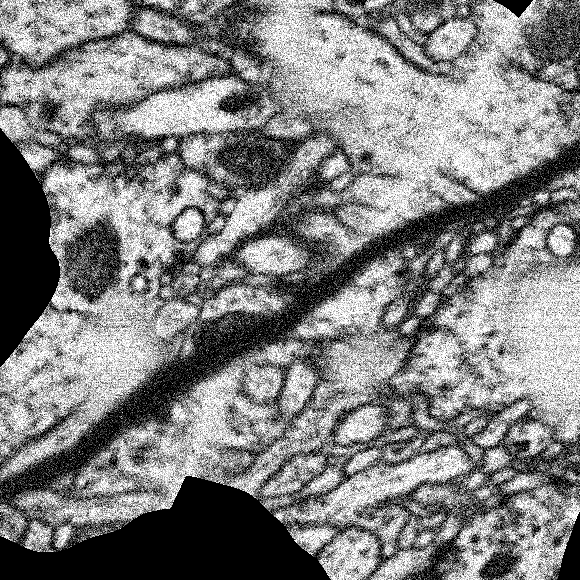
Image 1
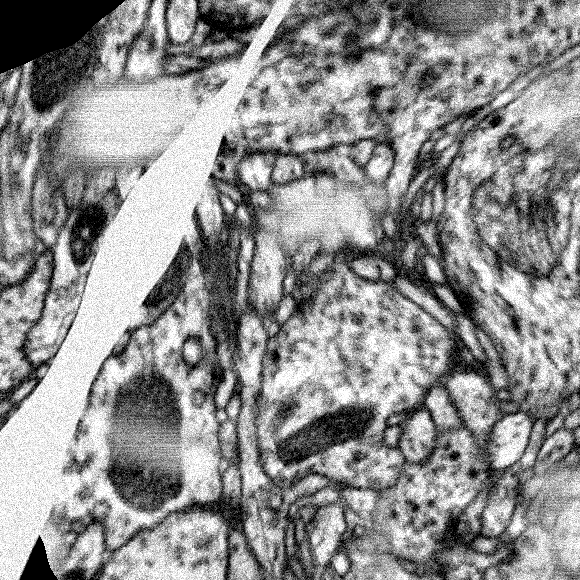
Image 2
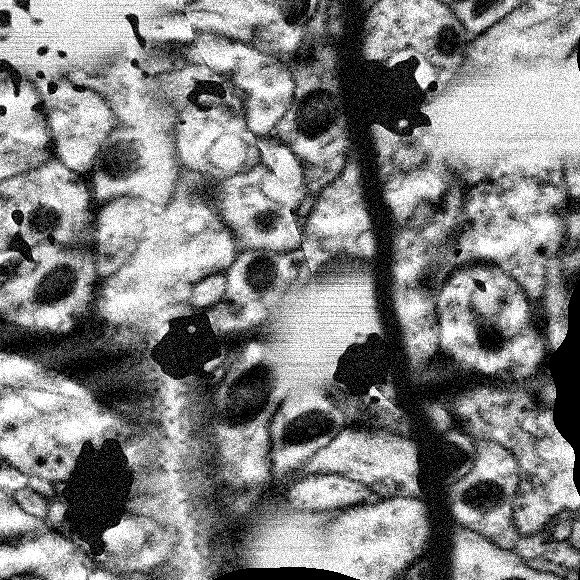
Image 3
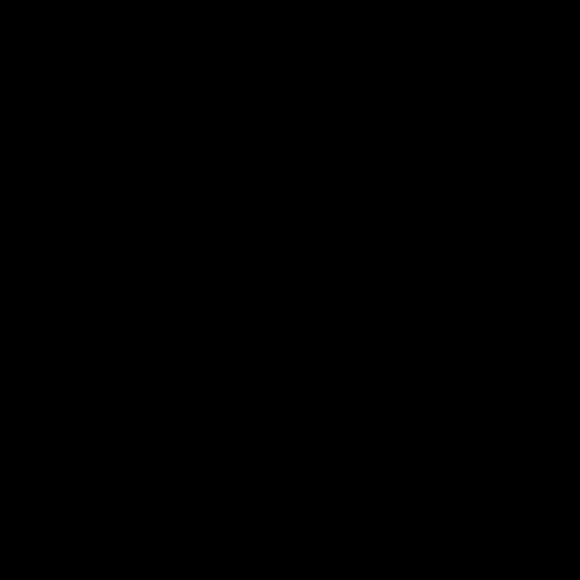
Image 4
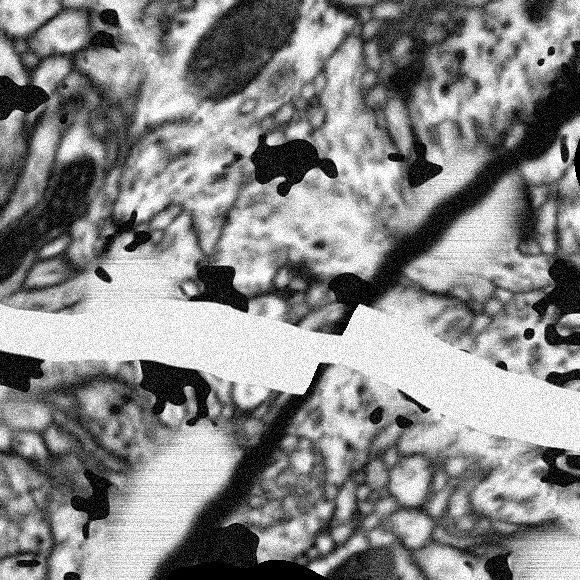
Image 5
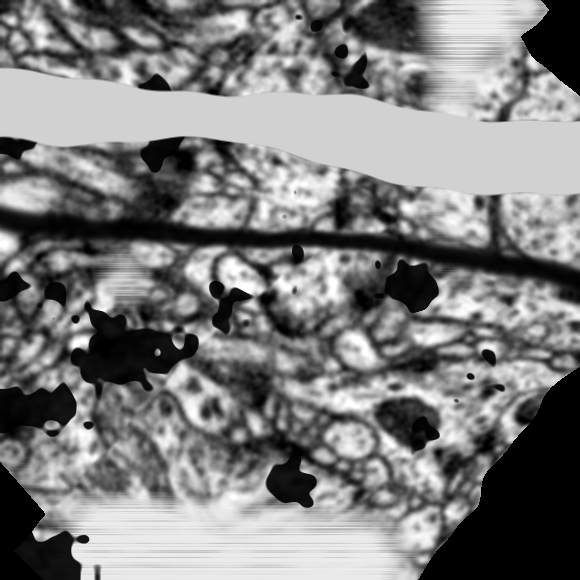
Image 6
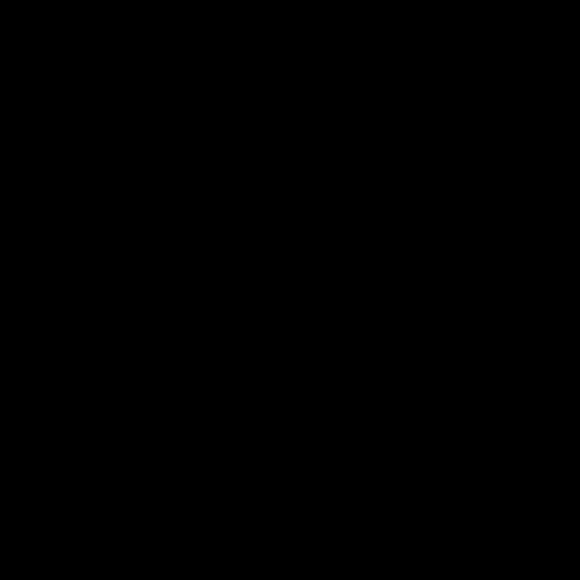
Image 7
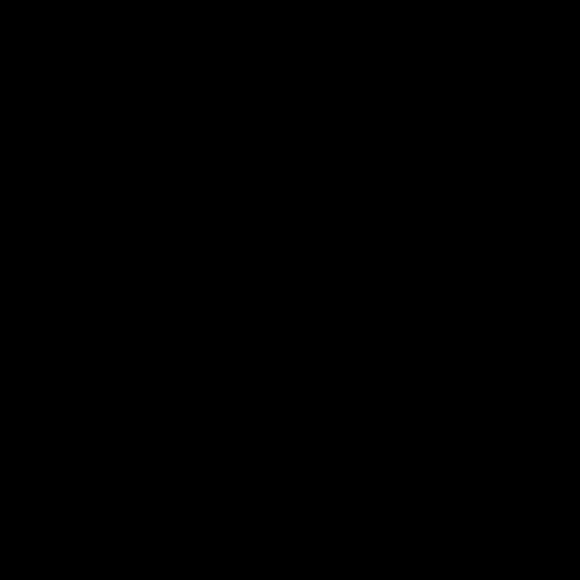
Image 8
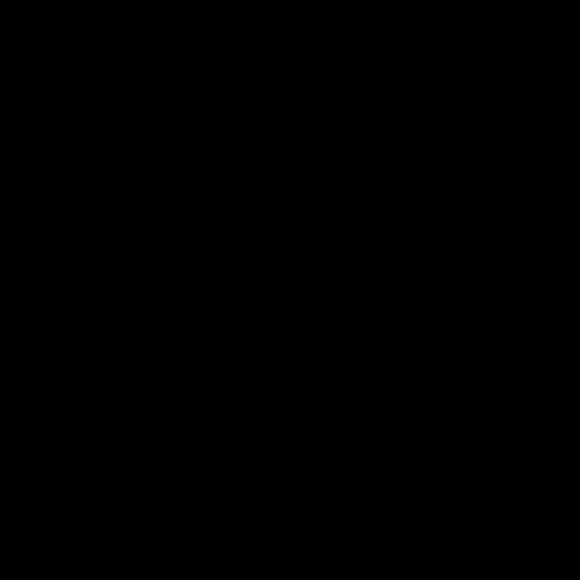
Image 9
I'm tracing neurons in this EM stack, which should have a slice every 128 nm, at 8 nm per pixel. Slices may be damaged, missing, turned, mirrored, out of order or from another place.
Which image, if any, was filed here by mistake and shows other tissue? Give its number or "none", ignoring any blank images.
3

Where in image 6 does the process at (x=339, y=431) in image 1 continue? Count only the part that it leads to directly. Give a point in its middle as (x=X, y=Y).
(x=352, y=440)

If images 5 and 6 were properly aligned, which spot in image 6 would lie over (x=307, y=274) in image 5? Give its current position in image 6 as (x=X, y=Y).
(x=252, y=309)

